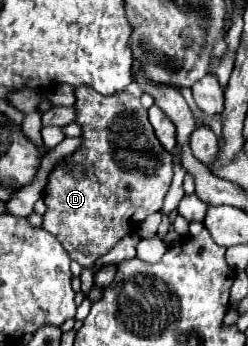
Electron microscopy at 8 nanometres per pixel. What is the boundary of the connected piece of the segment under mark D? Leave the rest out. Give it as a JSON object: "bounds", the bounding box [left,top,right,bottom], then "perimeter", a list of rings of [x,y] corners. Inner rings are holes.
{"bounds":[42,86,174,268],"perimeter":[[[76,86],[74,94],[74,122],[82,128],[82,146],[68,158],[64,158],[50,174],[50,180],[42,192],[46,204],[42,228],[58,238],[58,242],[64,246],[64,250],[74,262],[84,268],[94,268],[100,256],[110,252],[118,244],[118,240],[132,232],[132,222],[142,222],[148,214],[158,212],[162,208],[164,194],[172,184],[174,162],[172,154],[164,150],[160,140],[156,138],[154,128],[148,120],[148,112],[138,98],[130,96],[128,92],[102,96],[90,86]],[[70,168],[82,170],[82,176],[76,178]]]}

